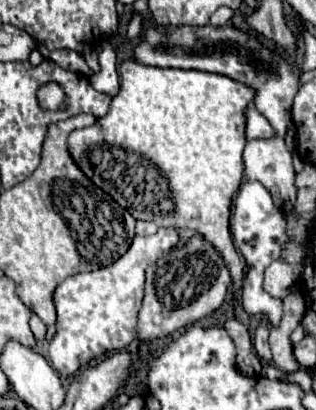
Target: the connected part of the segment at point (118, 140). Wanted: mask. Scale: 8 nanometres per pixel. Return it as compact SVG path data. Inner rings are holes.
M123 61L121 67L119 67L119 75L121 75L121 89L119 93L111 99L111 105L109 105L109 111L107 115L103 115L101 119L95 121L95 125L91 127L83 127L83 129L77 129L77 131L71 131L69 139L67 139L67 149L69 149L69 155L73 157L73 161L77 163L77 167L97 185L101 187L105 193L109 193L121 207L125 207L135 219L149 219L153 221L153 215L161 215L161 211L171 211L173 213L167 217L167 225L173 225L173 227L179 227L179 229L193 229L197 233L201 233L219 253L221 257L225 259L227 267L229 267L229 273L233 277L233 289L237 291L241 287L241 279L243 279L243 261L241 257L237 255L237 249L233 247L233 239L231 239L231 233L229 233L229 207L231 207L231 197L237 193L237 187L241 185L241 179L243 179L243 147L245 147L245 107L253 101L253 91L249 91L249 87L245 87L243 83L237 83L225 75L215 75L215 73L203 73L203 71L183 71L183 69L159 69L159 67L147 67L147 65L141 65L141 63L135 63L135 61ZM157 169L165 175L169 187L165 187L165 179L161 179L161 175L157 175Z

